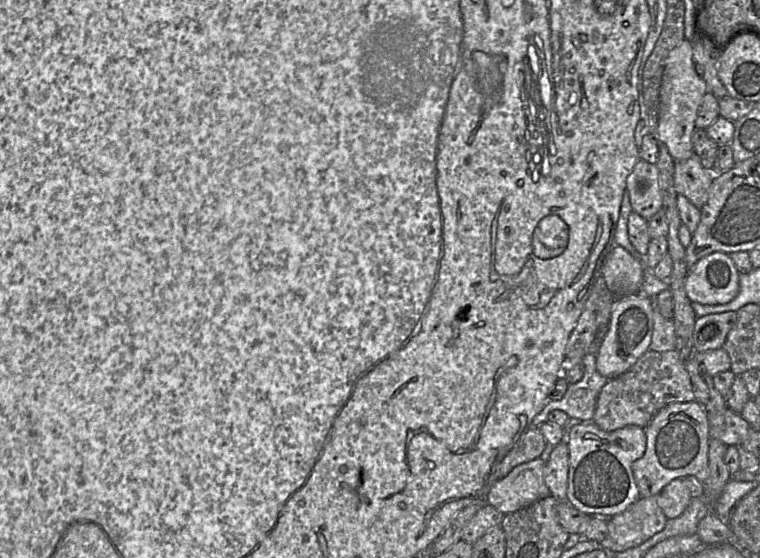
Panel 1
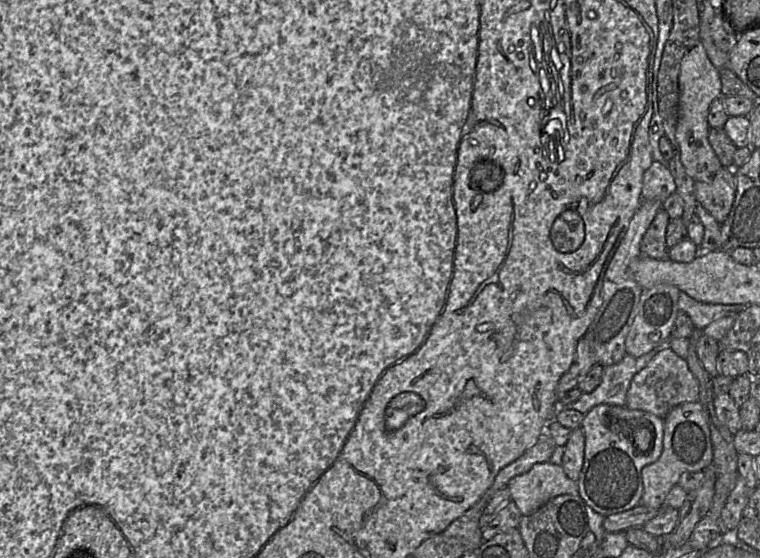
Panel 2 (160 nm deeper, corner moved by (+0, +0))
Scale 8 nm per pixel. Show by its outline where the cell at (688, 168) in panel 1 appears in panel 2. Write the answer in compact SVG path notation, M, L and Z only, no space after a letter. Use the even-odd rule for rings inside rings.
M722 167L710 180L695 181L695 197L721 224L727 218L736 192L734 170Z

